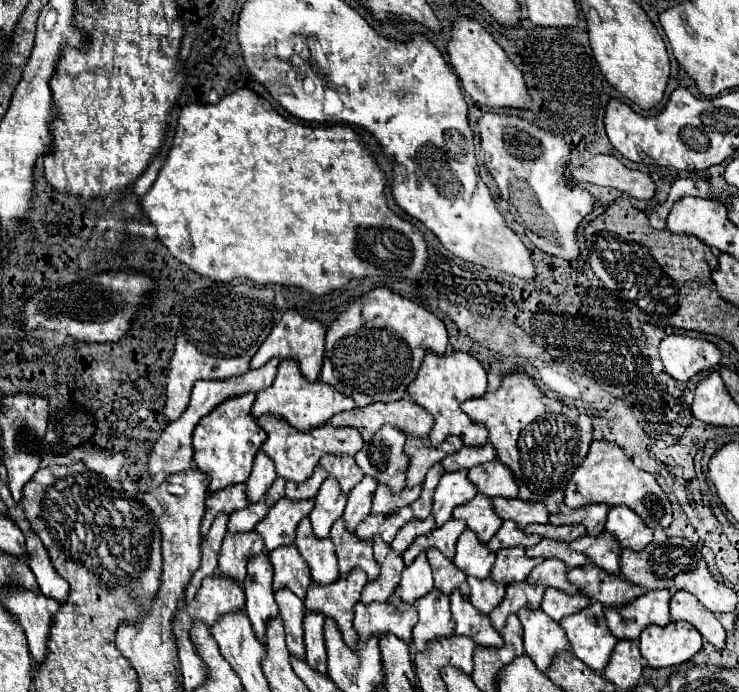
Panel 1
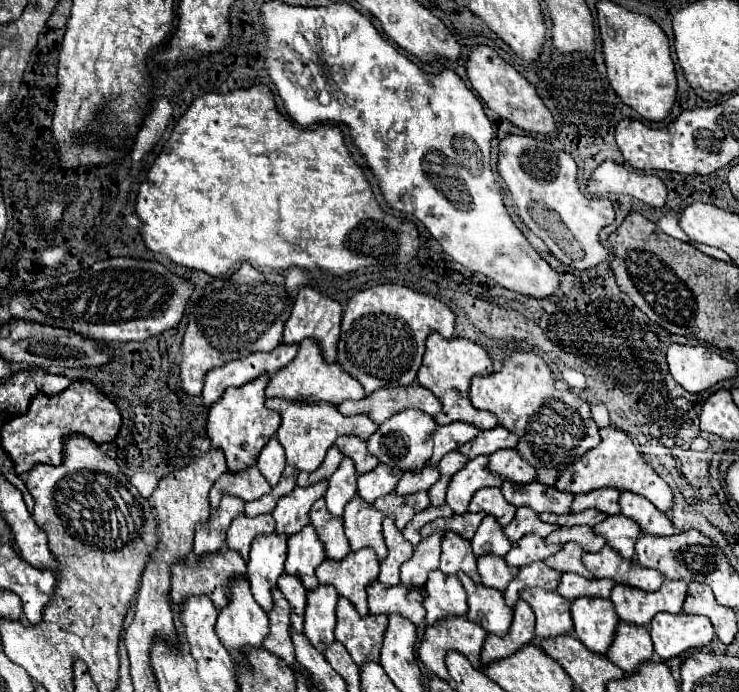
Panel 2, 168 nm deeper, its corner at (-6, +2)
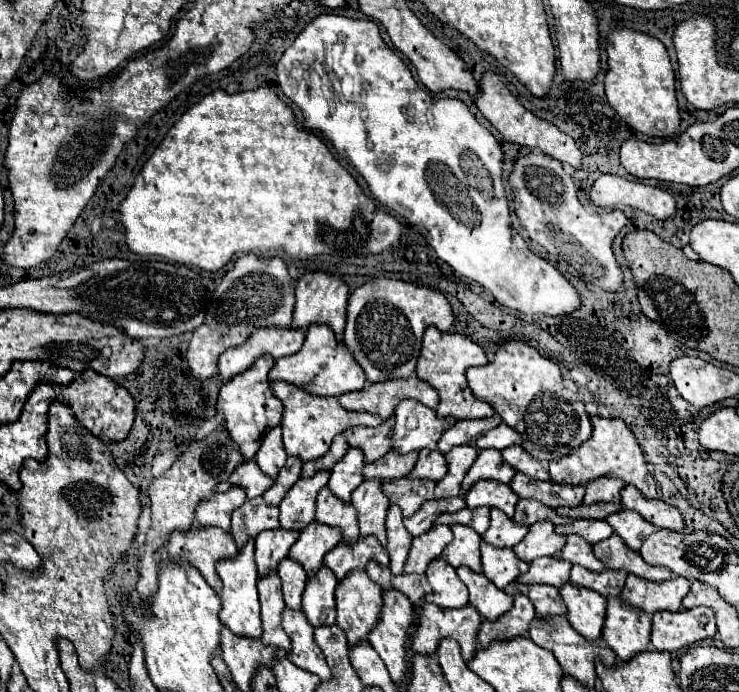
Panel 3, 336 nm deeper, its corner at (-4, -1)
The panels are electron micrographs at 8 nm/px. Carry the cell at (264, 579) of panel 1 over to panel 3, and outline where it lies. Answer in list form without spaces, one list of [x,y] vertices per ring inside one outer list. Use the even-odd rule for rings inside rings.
[[[272,529],[256,535],[256,565],[260,575],[276,569],[280,559],[288,557],[290,547],[298,539],[300,529]]]

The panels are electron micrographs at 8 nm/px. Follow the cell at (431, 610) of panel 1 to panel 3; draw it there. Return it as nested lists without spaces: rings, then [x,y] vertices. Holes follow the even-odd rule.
[[[442,557],[430,561],[426,575],[432,593],[426,595],[424,601],[436,603],[438,607],[462,607],[468,603],[468,589],[464,589],[464,583],[456,577],[456,569]]]

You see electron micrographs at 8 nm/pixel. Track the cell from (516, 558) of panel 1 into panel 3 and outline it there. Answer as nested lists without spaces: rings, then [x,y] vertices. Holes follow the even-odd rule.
[[[536,521],[530,527],[528,535],[514,547],[514,551],[522,561],[534,561],[536,557],[554,555],[562,551],[564,545],[566,545],[566,537],[554,531],[552,521]]]

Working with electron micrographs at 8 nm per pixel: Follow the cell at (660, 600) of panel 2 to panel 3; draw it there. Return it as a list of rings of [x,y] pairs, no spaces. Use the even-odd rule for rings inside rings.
[[[628,575],[624,593],[620,597],[628,605],[644,609],[652,615],[656,611],[678,611],[688,591],[690,581],[684,577],[672,577],[668,581],[646,581],[642,577]]]

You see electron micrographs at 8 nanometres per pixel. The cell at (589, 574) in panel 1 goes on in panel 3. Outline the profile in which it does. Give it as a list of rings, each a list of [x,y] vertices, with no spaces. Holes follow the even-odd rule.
[[[616,533],[600,543],[594,545],[594,555],[604,561],[610,569],[624,569],[628,573],[634,573],[648,581],[666,581],[672,577],[672,571],[666,567],[654,567],[648,565],[640,553],[632,551]]]

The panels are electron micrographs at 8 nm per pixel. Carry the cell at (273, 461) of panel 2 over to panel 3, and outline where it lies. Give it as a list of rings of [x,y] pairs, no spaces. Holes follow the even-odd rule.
[[[274,427],[270,429],[264,439],[262,439],[262,445],[256,453],[256,463],[260,465],[260,469],[270,475],[272,479],[278,477],[278,471],[284,467],[286,463],[286,451],[284,451],[284,445],[282,445],[282,427]]]

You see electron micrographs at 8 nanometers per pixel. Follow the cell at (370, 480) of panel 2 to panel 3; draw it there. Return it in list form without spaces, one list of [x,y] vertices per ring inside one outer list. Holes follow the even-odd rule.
[[[390,451],[384,457],[380,457],[378,461],[368,463],[364,467],[364,479],[390,481],[396,477],[404,477],[412,471],[412,467],[416,465],[416,459],[418,459],[418,451],[412,451],[408,455],[400,455],[396,451]]]

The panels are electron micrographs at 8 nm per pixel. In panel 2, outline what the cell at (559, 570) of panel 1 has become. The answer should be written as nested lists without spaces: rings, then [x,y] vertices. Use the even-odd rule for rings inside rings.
[[[568,542],[568,544],[562,546],[560,552],[556,552],[550,558],[546,558],[544,562],[546,562],[546,566],[550,566],[550,568],[554,568],[558,572],[576,572],[576,574],[580,574],[580,576],[590,580],[594,576],[582,566],[582,560],[580,560],[582,554],[584,552],[582,552],[582,548],[576,542]]]

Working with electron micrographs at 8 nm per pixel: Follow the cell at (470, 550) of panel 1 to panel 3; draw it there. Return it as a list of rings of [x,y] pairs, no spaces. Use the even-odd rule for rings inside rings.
[[[492,509],[490,527],[482,535],[482,539],[486,539],[490,545],[496,547],[514,547],[526,533],[528,533],[526,525],[518,525],[516,521],[500,513],[500,509]]]

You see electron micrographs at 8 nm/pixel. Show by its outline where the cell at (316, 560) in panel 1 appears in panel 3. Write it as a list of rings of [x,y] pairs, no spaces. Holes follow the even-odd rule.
[[[324,487],[318,493],[316,505],[318,505],[316,521],[342,529],[346,543],[352,543],[352,541],[356,541],[356,537],[360,537],[358,517],[356,517],[356,509],[352,503],[340,501],[328,487]]]

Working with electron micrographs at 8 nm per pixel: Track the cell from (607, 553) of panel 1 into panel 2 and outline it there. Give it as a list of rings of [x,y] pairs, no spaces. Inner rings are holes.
[[[622,514],[606,518],[598,526],[594,526],[594,534],[602,536],[606,544],[612,550],[616,550],[622,558],[626,560],[634,558],[634,542],[640,536],[640,530],[636,522],[630,522],[630,518],[626,520]]]

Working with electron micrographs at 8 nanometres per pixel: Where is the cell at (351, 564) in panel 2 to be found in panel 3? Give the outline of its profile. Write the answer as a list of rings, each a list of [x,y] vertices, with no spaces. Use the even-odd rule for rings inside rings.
[[[358,537],[354,543],[338,543],[332,551],[326,553],[324,565],[334,571],[338,579],[346,577],[348,571],[364,569],[370,559],[376,559],[380,565],[388,565],[388,551],[378,543],[376,537]]]

